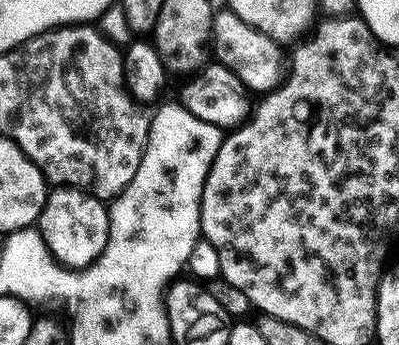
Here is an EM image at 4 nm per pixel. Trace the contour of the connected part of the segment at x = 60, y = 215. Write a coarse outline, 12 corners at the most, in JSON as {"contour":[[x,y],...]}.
{"contour":[[54,186],[35,224],[54,260],[89,267],[109,236],[106,204]]}

